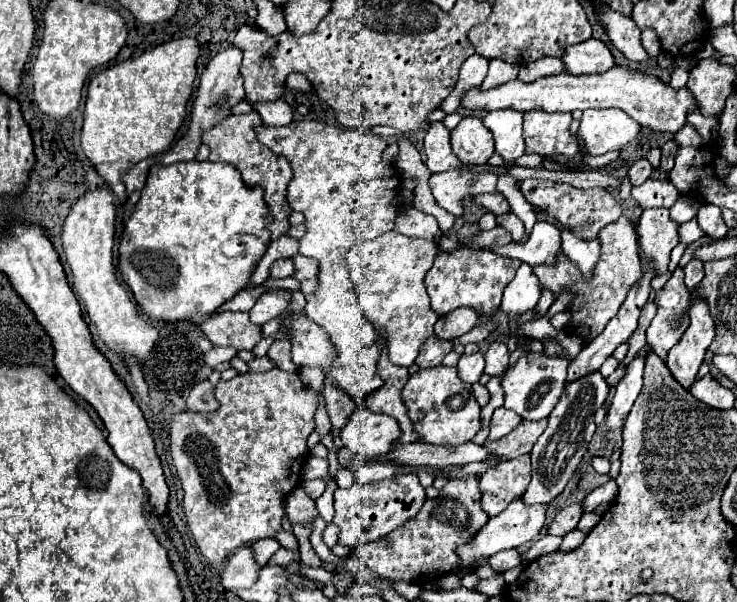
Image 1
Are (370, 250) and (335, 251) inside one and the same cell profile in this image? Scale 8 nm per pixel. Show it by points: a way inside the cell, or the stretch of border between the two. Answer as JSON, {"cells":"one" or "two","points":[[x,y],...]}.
{"cells":"two","points":[[348,271],[346,253],[350,252],[350,247],[353,247],[358,241],[374,240],[376,237],[383,235]]}

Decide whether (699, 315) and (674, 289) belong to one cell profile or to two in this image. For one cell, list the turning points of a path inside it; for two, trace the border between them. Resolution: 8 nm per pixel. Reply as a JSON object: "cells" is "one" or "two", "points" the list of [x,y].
{"cells":"two","points":[[666,362],[670,349],[676,343],[679,343],[682,335],[690,326],[689,308],[692,297]]}

